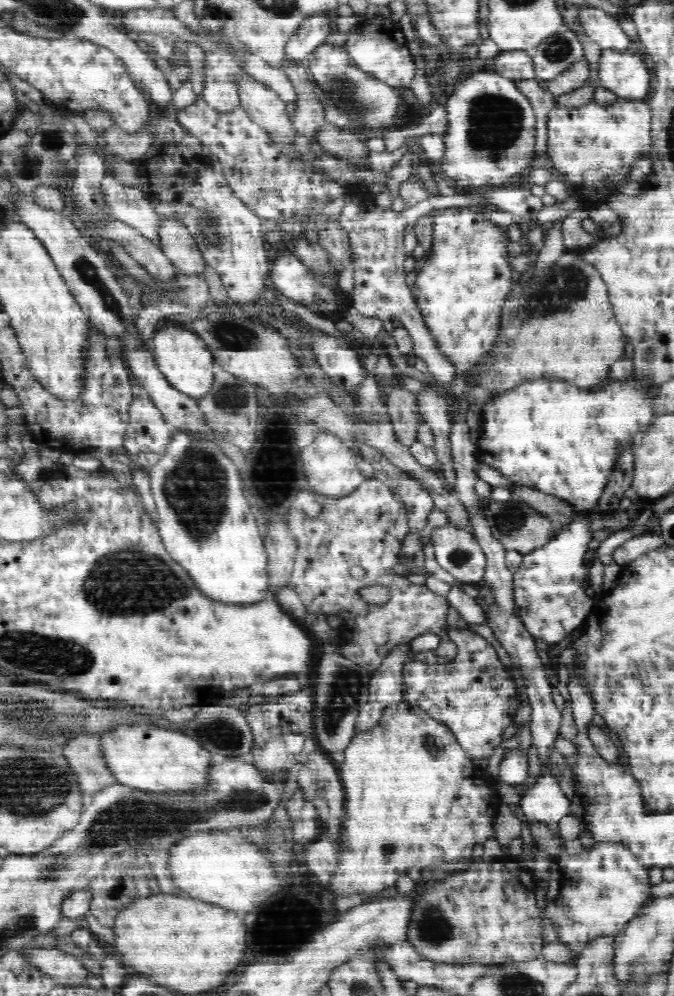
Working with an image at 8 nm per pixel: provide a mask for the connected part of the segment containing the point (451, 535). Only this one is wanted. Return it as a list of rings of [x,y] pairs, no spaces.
[[[450,522],[432,532],[436,561],[459,584],[470,585],[484,579],[488,564],[475,535],[456,529]]]

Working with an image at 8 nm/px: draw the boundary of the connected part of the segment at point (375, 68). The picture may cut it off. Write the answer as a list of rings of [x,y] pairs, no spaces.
[[[368,16],[368,20],[364,20],[364,24],[356,32],[350,32],[346,51],[356,67],[372,74],[374,78],[381,79],[388,86],[409,87],[416,76],[416,66],[412,62],[413,56],[408,45],[398,22],[392,21],[390,17]]]

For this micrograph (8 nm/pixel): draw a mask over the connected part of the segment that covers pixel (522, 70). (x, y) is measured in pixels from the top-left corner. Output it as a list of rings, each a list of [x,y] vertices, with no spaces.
[[[524,50],[501,51],[494,58],[494,71],[515,81],[535,79],[532,52]]]

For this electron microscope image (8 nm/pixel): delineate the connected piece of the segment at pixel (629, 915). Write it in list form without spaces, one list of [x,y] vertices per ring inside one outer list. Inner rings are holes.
[[[562,839],[562,848],[560,848],[560,854],[556,854],[554,856],[552,856],[552,864],[550,864],[550,880],[549,880],[549,886],[547,887],[547,892],[546,892],[546,896],[545,896],[545,902],[546,902],[546,908],[545,908],[545,920],[550,920],[550,922],[553,922],[553,924],[556,926],[557,928],[557,934],[559,937],[560,942],[562,942],[562,944],[566,945],[566,947],[570,947],[570,949],[572,949],[572,951],[574,951],[574,957],[578,958],[579,954],[583,951],[583,948],[587,946],[587,944],[596,937],[601,937],[601,936],[615,936],[616,934],[619,934],[621,932],[621,930],[626,926],[627,922],[630,922],[630,919],[634,918],[639,910],[639,907],[649,898],[650,895],[650,891],[652,888],[652,885],[650,884],[650,879],[648,879],[648,872],[649,872],[649,867],[644,866],[639,860],[638,857],[635,857],[634,854],[632,854],[630,852],[630,849],[625,848],[622,845],[618,845],[615,843],[611,843],[611,842],[597,842],[596,846],[592,846],[589,848],[583,848],[582,852],[580,852],[580,854],[574,854],[574,856],[572,856],[572,854],[566,854],[565,850],[563,849],[563,842],[564,839]]]

